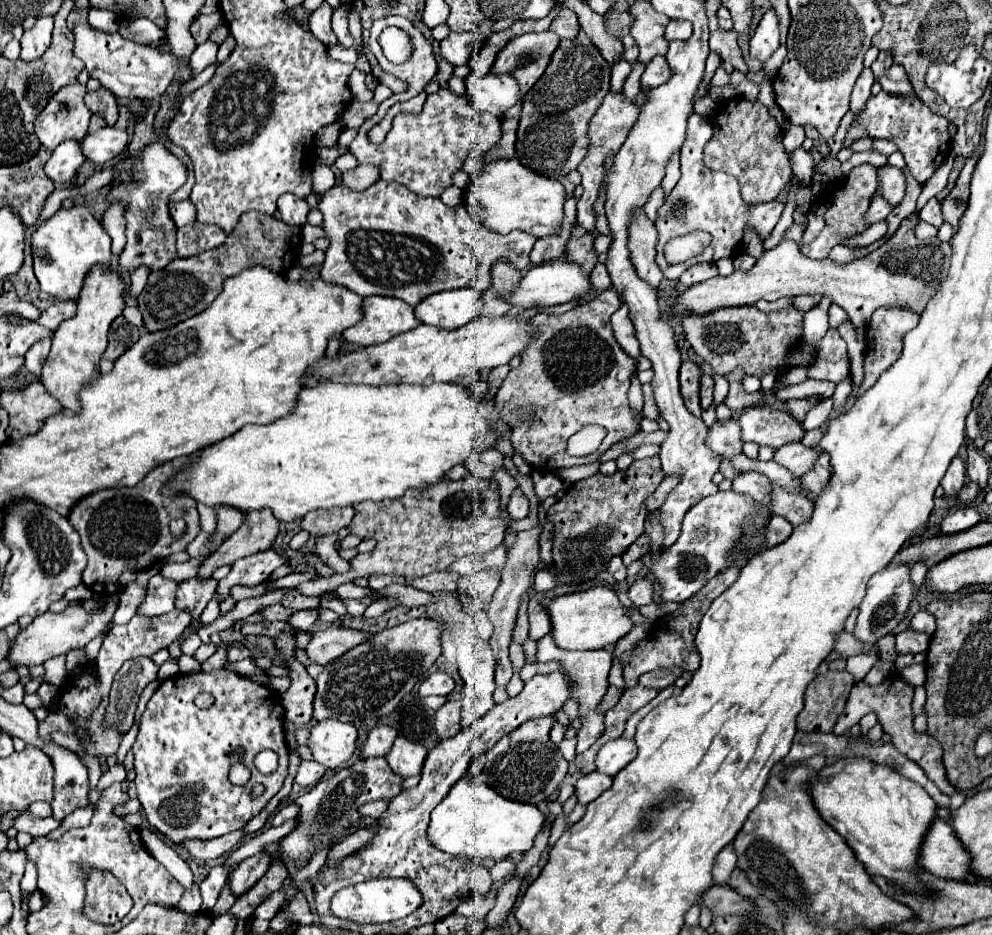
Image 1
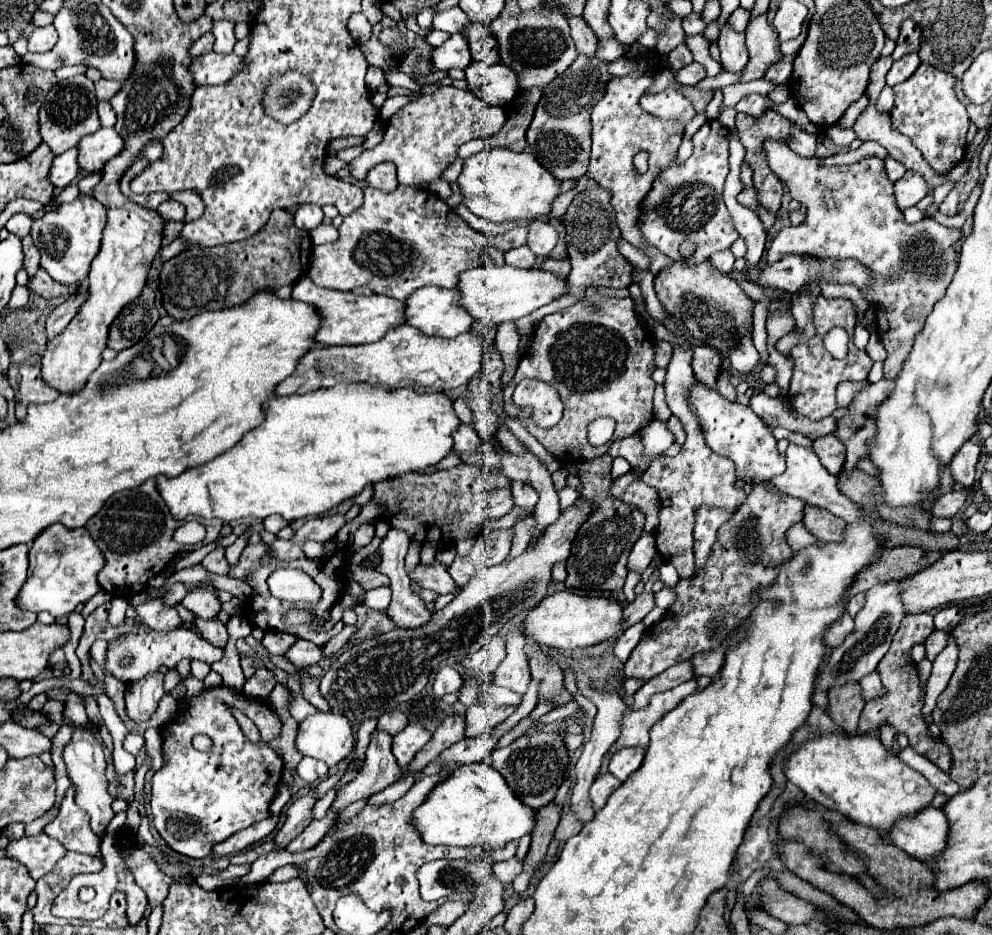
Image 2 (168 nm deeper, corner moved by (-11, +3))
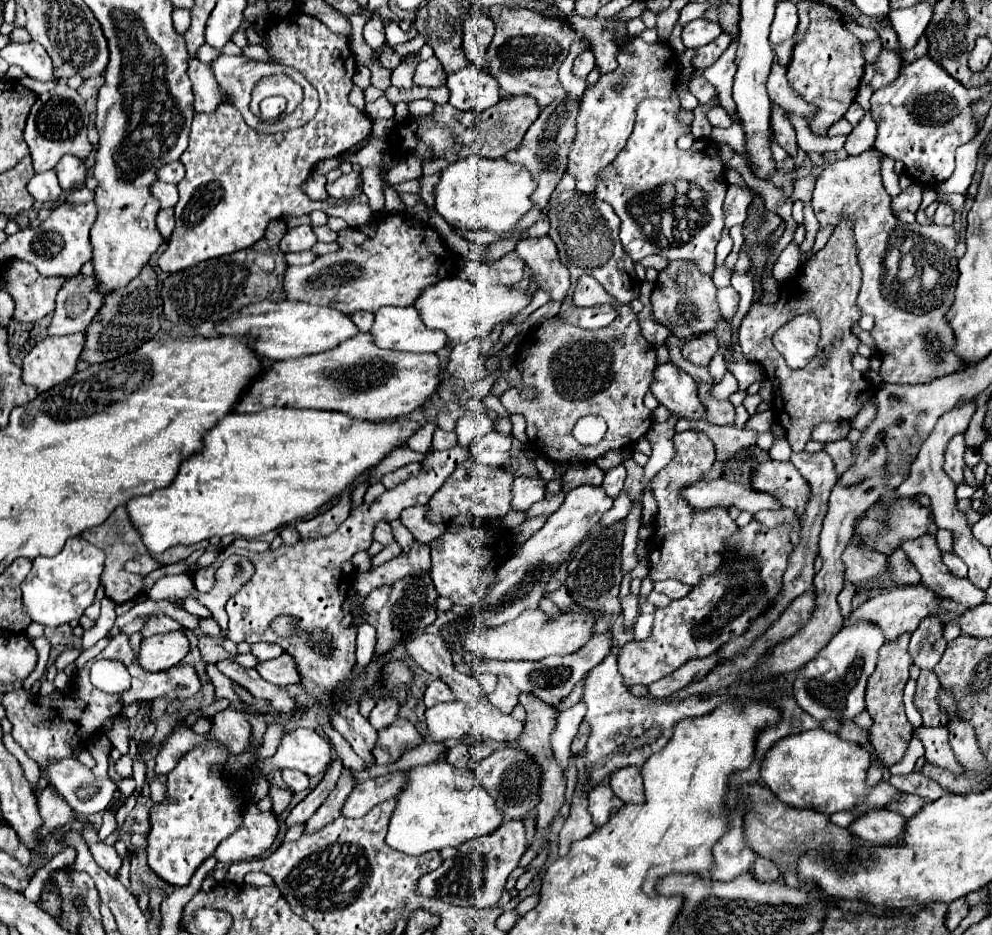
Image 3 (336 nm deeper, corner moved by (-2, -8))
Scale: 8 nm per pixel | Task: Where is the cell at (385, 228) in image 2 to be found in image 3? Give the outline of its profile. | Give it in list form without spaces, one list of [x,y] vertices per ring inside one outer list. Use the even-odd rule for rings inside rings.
[[[379,215],[373,219],[373,223],[361,225],[359,229],[345,229],[339,233],[337,243],[341,249],[337,253],[321,255],[311,265],[289,265],[285,279],[283,279],[283,291],[287,301],[305,301],[311,305],[323,305],[337,309],[345,315],[353,315],[355,311],[369,311],[375,313],[385,305],[395,307],[409,307],[415,297],[435,281],[441,281],[445,277],[453,277],[457,269],[457,257],[447,251],[441,237],[427,227],[427,223],[409,221],[407,215]]]

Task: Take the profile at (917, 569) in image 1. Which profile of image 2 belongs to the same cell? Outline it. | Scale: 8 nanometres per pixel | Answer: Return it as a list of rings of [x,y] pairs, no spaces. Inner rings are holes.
[[[874,670],[872,674],[868,674],[866,678],[862,678],[862,680],[860,680],[860,686],[862,686],[862,696],[864,696],[864,700],[870,700],[870,698],[880,696],[880,694],[884,692],[882,682],[880,682],[880,676],[878,676],[876,670]]]

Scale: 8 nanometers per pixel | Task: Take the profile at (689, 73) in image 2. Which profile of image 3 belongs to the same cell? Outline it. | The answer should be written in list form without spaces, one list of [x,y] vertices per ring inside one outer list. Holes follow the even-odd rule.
[[[695,75],[691,81],[689,81],[689,91],[701,101],[701,105],[705,103],[711,103],[715,97],[717,97],[717,89],[703,77],[703,75]]]

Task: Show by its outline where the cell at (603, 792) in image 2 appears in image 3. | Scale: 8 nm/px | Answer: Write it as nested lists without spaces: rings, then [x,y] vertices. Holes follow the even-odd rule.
[[[601,783],[589,791],[589,813],[593,811],[591,817],[597,827],[605,825],[609,817],[621,807],[623,807],[623,801],[613,793],[613,789],[607,783]]]

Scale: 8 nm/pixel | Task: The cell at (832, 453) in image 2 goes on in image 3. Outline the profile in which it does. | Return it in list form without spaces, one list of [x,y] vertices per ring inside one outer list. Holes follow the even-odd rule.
[[[847,439],[827,443],[825,445],[825,451],[835,461],[835,467],[837,467],[837,473],[839,475],[843,475],[855,463],[855,451],[857,451],[857,447],[851,441],[847,441]]]

